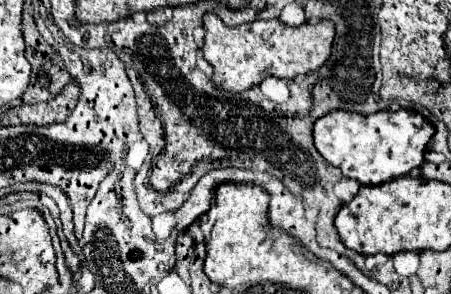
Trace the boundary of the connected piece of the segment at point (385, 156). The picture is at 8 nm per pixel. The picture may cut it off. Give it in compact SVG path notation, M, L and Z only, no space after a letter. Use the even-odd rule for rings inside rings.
M405 108L397 112L383 110L369 116L335 110L319 118L313 128L315 146L323 158L339 168L345 178L359 180L365 186L377 186L419 168L433 134L435 128L421 114Z

